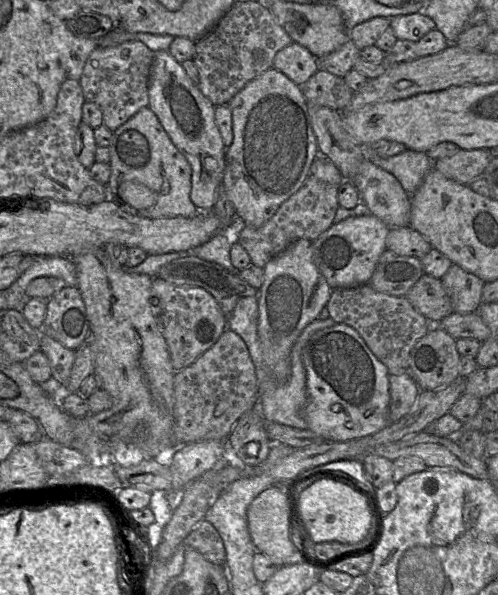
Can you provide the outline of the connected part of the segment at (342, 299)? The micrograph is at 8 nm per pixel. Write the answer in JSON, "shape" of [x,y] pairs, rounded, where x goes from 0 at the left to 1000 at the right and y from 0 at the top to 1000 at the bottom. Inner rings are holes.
{"shape":[[[739,476],[669,486],[655,514],[673,543],[701,546],[723,561],[747,593],[779,618],[783,630],[821,625],[827,585],[871,546],[815,499],[759,491]]]}

